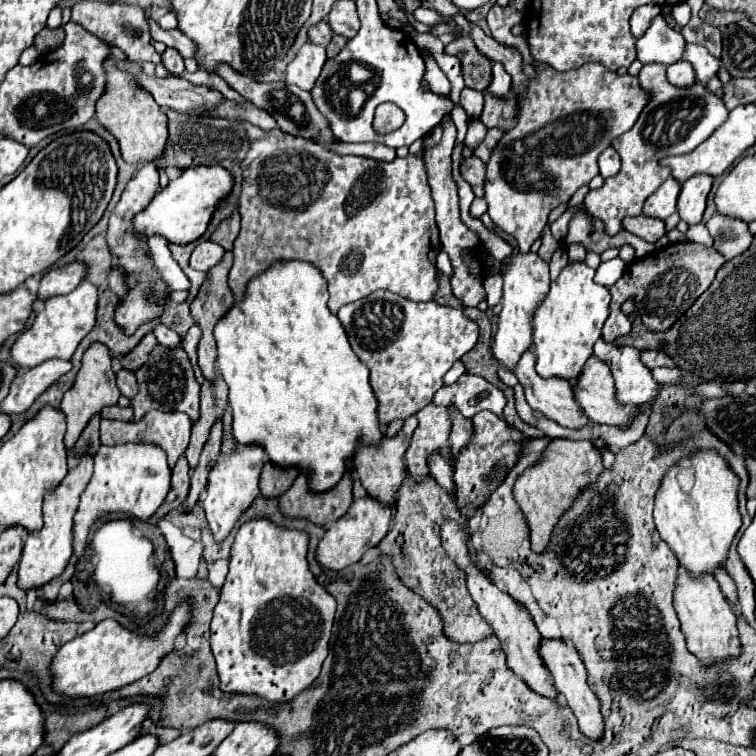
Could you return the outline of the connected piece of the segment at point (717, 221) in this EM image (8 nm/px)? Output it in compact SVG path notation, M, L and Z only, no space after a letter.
M715 213L705 227L709 229L711 237L715 239L715 249L719 249L725 259L737 257L749 243L753 241L753 235L749 233L747 225L741 221L729 221L727 217Z

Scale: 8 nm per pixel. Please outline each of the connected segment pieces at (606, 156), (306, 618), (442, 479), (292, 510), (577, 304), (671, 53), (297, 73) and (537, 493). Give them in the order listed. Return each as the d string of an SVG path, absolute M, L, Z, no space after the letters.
M613 147L605 149L605 151L599 155L599 169L601 169L601 175L603 175L603 177L615 175L615 173L619 171L619 167L621 167L621 157L619 157L619 153L617 153Z
M267 515L247 519L237 529L235 543L231 547L229 573L227 573L225 585L221 587L221 597L219 597L219 603L215 607L215 615L213 615L213 621L211 621L211 651L213 651L215 661L217 661L217 671L219 671L219 679L221 679L221 691L255 693L255 695L261 695L261 697L265 697L269 701L285 703L285 701L291 701L293 697L297 697L297 693L301 693L305 687L309 687L309 683L313 683L313 679L317 679L317 675L321 671L321 663L327 657L327 645L329 645L329 635L331 635L331 625L333 625L333 615L335 615L335 599L313 577L313 573L309 569L309 563L307 563L307 547L309 547L309 537L307 537L305 531L281 527L281 525L273 523Z
M433 453L429 457L429 471L433 475L433 479L443 487L443 491L455 499L453 491L455 491L455 481L453 481L453 459L451 457L443 457L441 453Z
M347 471L337 487L331 487L323 493L315 493L309 489L307 473L299 473L293 481L291 489L285 491L279 499L281 509L291 517L307 517L313 523L327 525L345 515L349 505L353 503L351 487L353 487L353 471Z
M573 261L565 265L555 281L551 281L549 293L537 305L533 327L533 351L537 355L537 373L541 377L577 377L593 353L593 343L601 337L603 323L609 315L611 293L607 287L593 281L595 269L585 261Z
M657 15L649 29L637 39L637 59L641 63L659 61L663 65L671 65L683 59L685 45L685 37L671 29L661 15Z
M307 41L305 45L301 45L301 49L293 57L293 61L287 65L285 81L291 85L297 85L299 89L309 91L309 87L313 87L317 75L321 73L325 59L327 59L325 47Z
M551 439L541 459L527 467L513 485L513 497L523 511L523 517L531 529L531 547L535 551L543 551L549 535L557 523L557 519L565 513L573 495L579 489L593 483L595 477L603 471L601 453L595 449L591 441L567 441L567 439Z

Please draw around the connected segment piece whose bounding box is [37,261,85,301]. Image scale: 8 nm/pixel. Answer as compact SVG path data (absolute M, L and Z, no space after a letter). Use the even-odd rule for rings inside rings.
M69 263L61 269L53 269L49 273L43 275L41 283L39 283L39 293L37 297L41 301L47 301L55 295L65 295L65 293L71 293L83 279L85 275L85 267L81 263Z

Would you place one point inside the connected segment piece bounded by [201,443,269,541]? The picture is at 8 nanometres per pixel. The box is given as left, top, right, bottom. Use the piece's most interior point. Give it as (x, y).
(232, 483)

